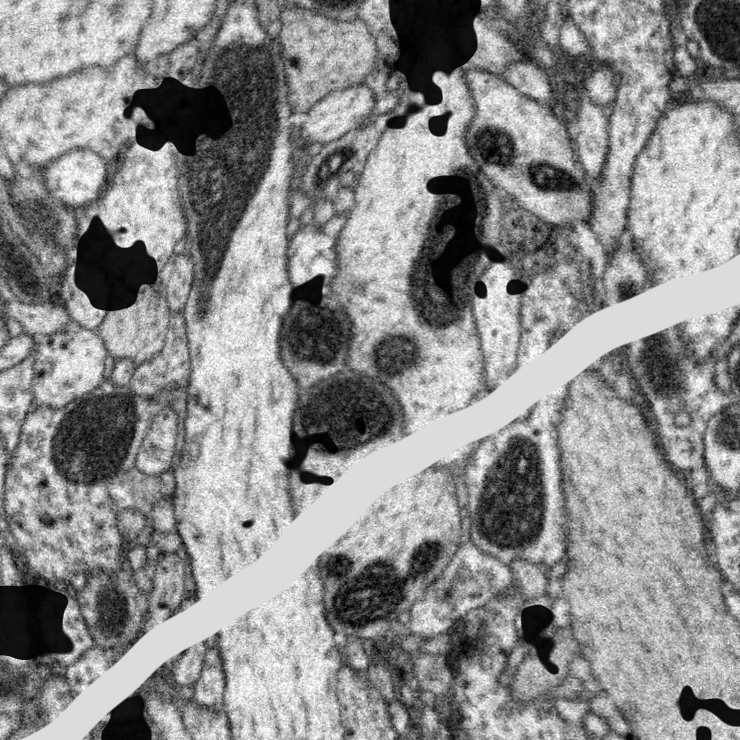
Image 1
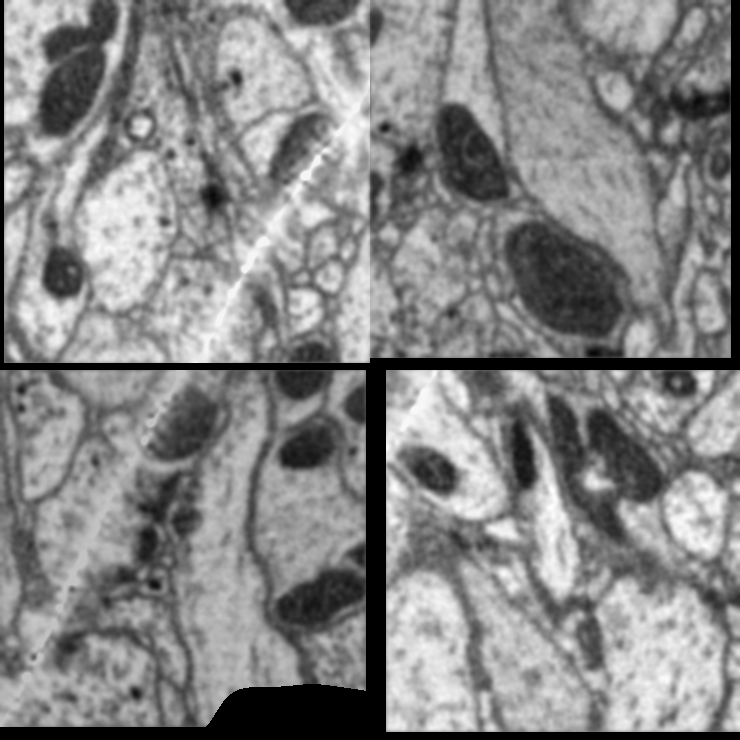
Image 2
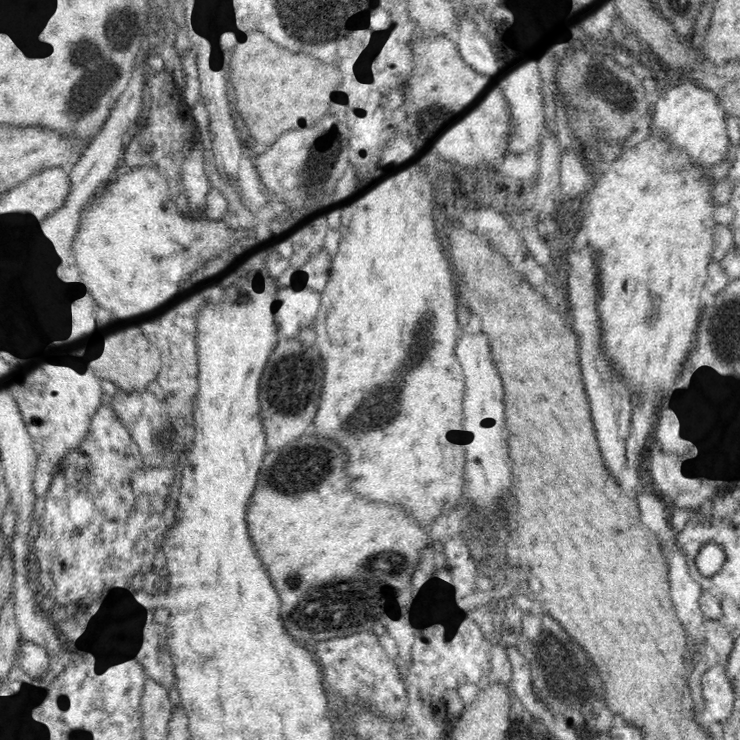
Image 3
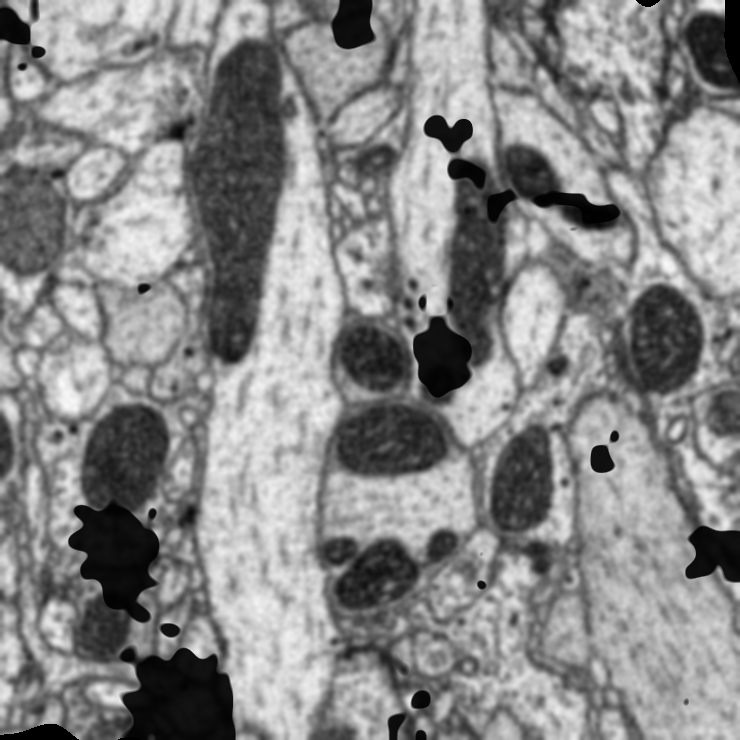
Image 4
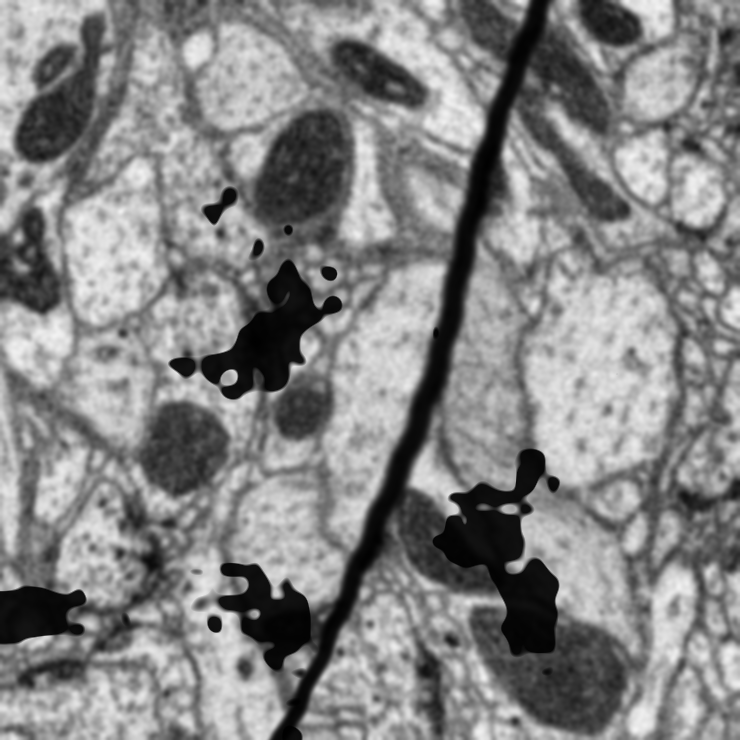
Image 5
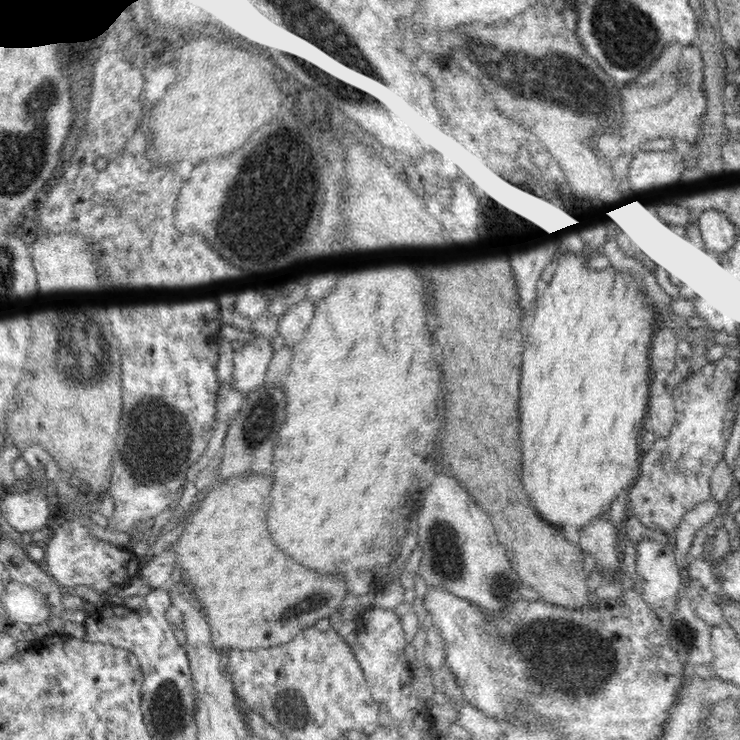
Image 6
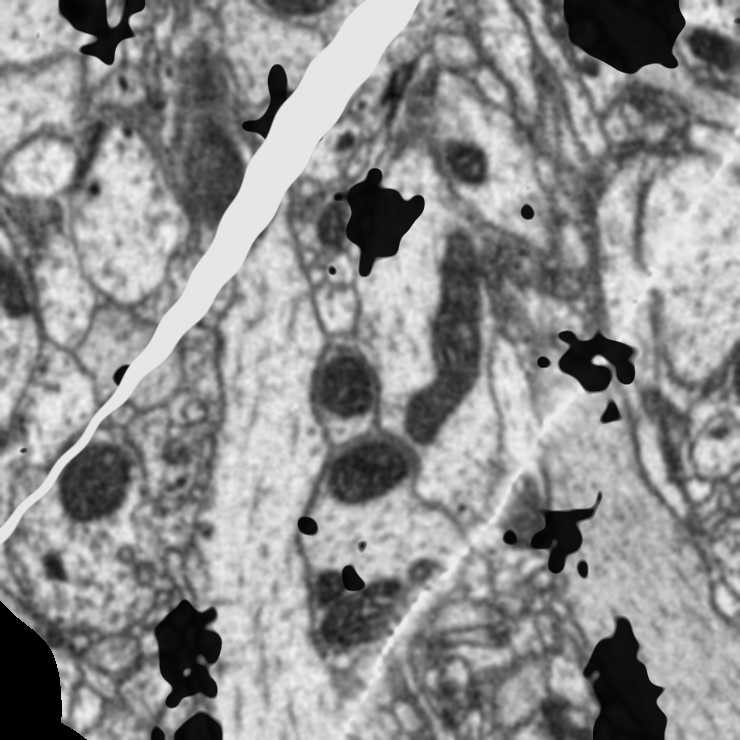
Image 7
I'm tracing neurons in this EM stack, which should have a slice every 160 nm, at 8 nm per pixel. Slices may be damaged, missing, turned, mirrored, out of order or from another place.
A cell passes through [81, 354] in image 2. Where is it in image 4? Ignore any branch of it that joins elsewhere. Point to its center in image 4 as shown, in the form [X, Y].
[143, 323]

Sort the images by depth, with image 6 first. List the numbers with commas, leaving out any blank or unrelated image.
6, 5, 2, 3, 7, 1, 4

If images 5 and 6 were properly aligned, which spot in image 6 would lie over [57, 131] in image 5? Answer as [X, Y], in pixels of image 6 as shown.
[30, 169]

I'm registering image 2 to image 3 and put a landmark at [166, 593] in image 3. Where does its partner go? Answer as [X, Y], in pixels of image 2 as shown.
[179, 573]

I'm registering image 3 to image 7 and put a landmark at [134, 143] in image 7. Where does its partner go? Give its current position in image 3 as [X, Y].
[158, 178]

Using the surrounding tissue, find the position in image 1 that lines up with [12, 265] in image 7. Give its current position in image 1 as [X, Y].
[29, 263]

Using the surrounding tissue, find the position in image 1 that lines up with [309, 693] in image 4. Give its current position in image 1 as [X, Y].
[317, 697]

